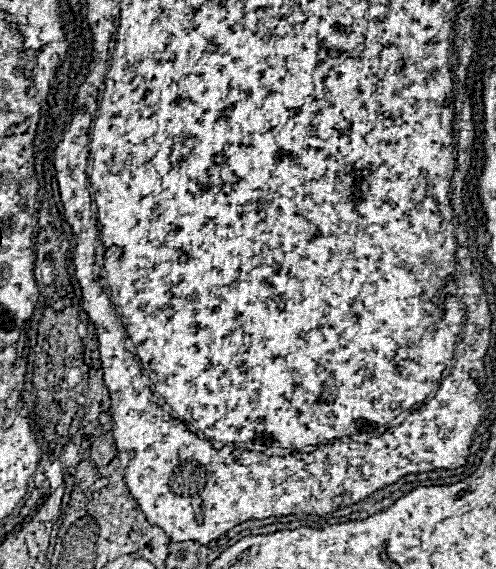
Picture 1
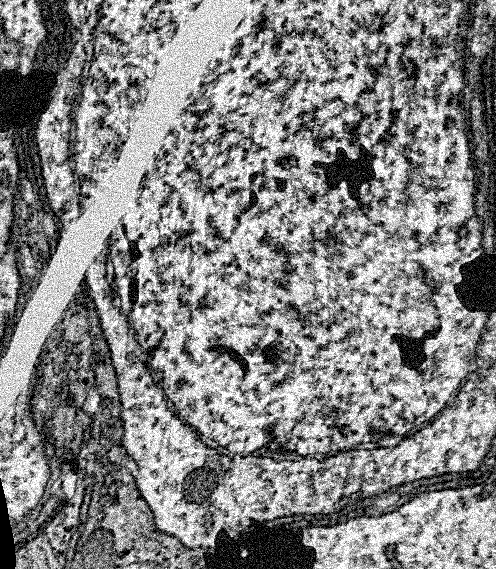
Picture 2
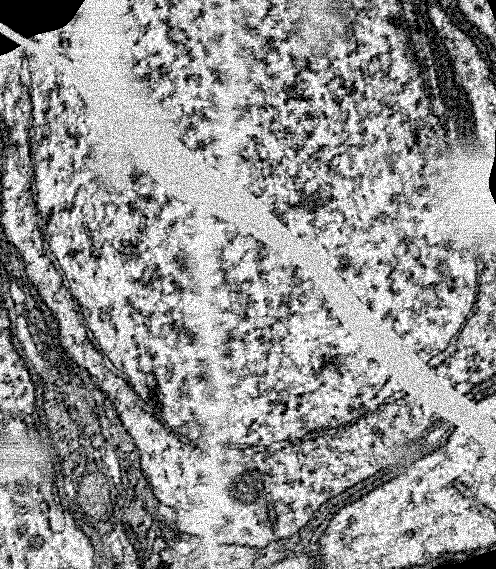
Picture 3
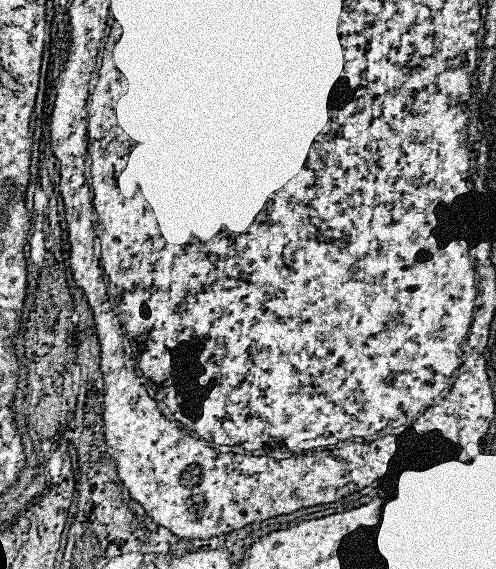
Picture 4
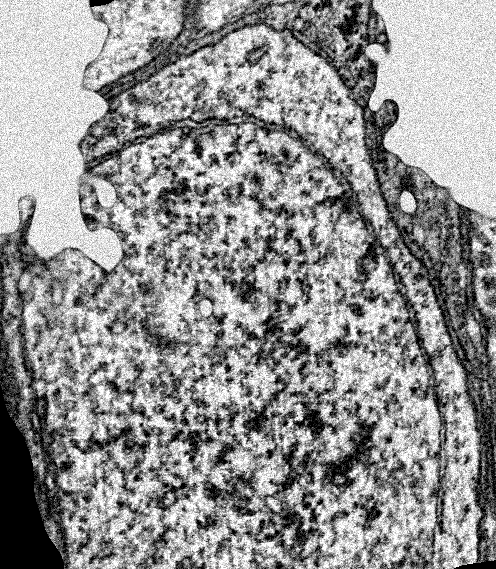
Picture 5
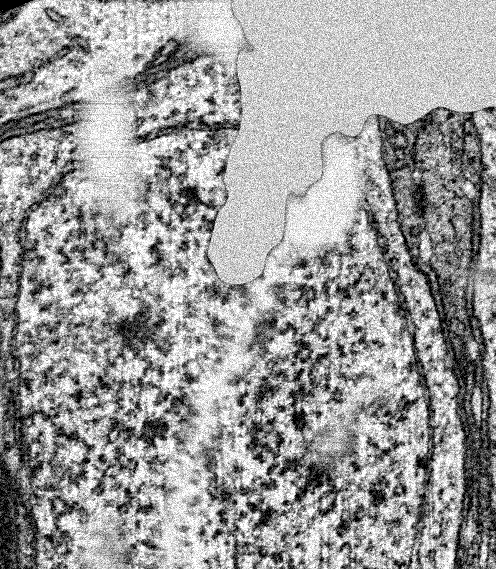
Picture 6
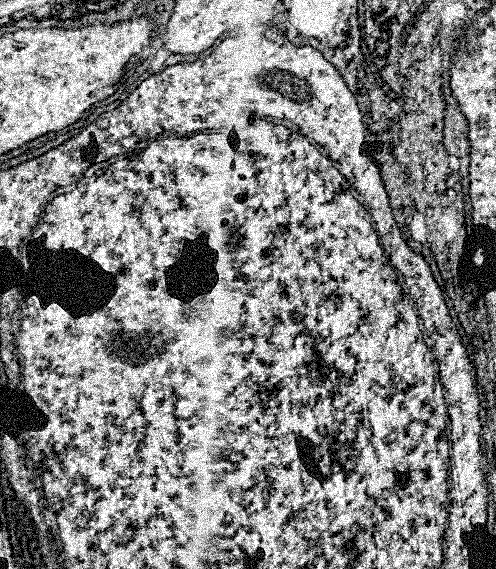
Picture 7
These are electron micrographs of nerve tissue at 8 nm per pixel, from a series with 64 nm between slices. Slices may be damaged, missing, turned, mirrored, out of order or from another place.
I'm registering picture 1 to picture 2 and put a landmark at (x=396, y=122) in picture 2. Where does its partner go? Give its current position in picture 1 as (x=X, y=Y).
(x=388, y=117)

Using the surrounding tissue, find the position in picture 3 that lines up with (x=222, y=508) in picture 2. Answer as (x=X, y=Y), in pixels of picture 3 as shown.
(x=281, y=499)

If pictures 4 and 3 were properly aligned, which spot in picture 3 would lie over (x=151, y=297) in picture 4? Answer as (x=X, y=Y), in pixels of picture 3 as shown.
(x=149, y=350)

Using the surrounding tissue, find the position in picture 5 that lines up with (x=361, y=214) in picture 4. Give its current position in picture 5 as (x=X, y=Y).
(x=152, y=377)

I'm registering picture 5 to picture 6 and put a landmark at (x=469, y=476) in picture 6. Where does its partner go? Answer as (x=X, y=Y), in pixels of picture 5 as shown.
(x=484, y=462)

